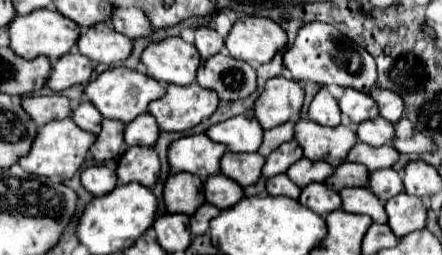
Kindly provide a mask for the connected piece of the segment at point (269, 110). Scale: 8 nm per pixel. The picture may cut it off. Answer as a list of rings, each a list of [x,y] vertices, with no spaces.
[[[271,78],[267,80],[263,92],[253,104],[253,116],[263,130],[285,124],[291,118],[297,118],[303,104],[303,88],[295,80]]]

